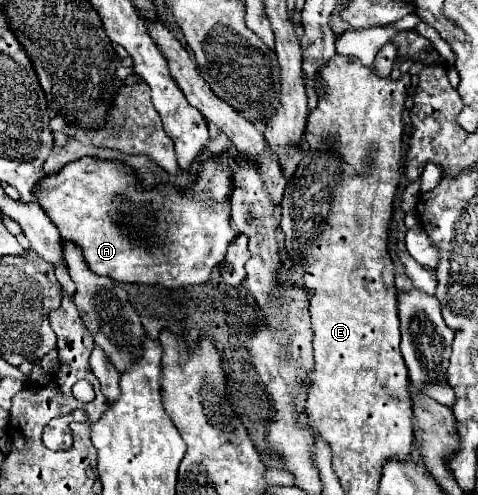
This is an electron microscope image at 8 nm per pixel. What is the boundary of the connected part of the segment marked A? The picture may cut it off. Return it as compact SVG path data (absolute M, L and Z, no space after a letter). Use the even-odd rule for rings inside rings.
M223 154L217 160L203 162L195 188L177 192L173 186L159 186L155 192L143 192L129 166L99 158L79 158L37 182L37 202L57 224L61 236L83 248L85 264L97 276L109 276L115 282L185 288L207 282L211 270L223 262L227 246L235 238L229 226L233 166L231 158ZM117 208L155 212L161 228L151 230L157 230L163 248L151 252L145 246L133 244L127 234L121 234L113 226Z

